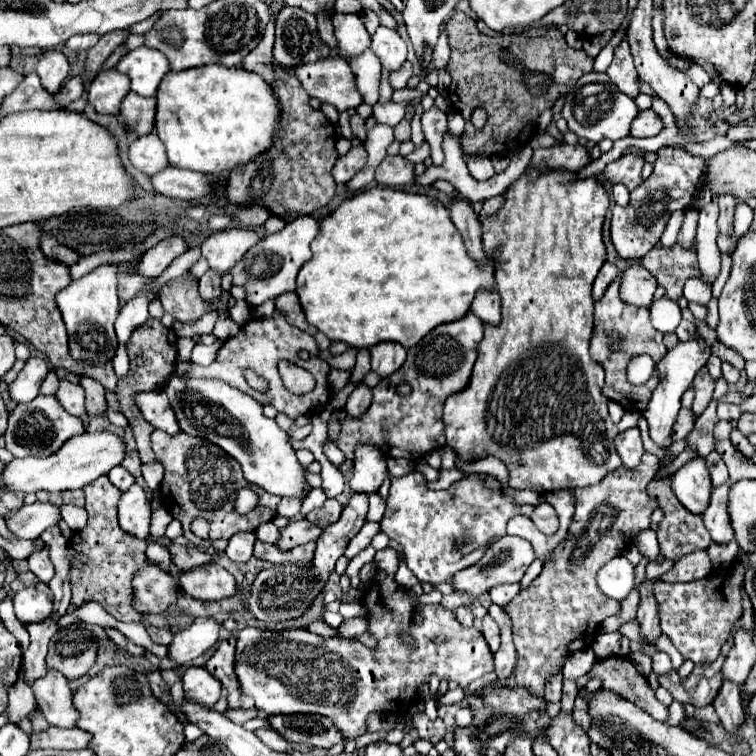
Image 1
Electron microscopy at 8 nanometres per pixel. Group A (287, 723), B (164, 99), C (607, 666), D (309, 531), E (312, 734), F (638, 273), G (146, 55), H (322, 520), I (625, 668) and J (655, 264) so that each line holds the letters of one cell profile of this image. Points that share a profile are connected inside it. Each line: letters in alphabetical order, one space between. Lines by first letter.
A E
B
C I
D
F
G
H
J

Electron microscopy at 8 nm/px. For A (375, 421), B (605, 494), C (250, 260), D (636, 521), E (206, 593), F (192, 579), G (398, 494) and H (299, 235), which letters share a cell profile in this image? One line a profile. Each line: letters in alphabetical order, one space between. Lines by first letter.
A
B D
C H
E F
G

